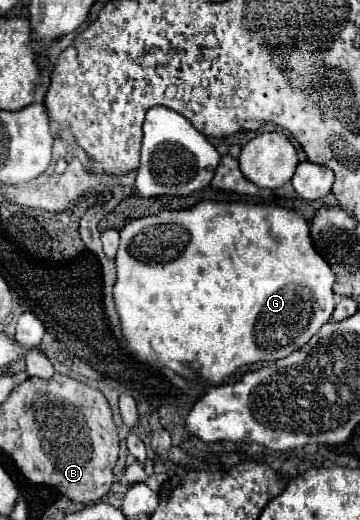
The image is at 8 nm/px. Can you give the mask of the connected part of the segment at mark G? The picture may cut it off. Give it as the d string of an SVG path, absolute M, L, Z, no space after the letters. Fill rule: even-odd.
M202 201L184 211L162 211L160 215L148 215L140 219L132 219L120 231L120 247L116 253L116 285L114 285L114 301L116 311L120 313L120 327L126 341L126 351L140 363L146 363L156 369L170 369L180 377L198 379L202 383L224 383L230 375L234 375L240 367L264 361L278 361L288 357L290 353L298 351L314 333L320 331L324 323L330 321L334 311L334 273L330 265L318 255L312 245L310 229L306 219L284 207L276 205L254 205L254 203L216 203L216 201Z

